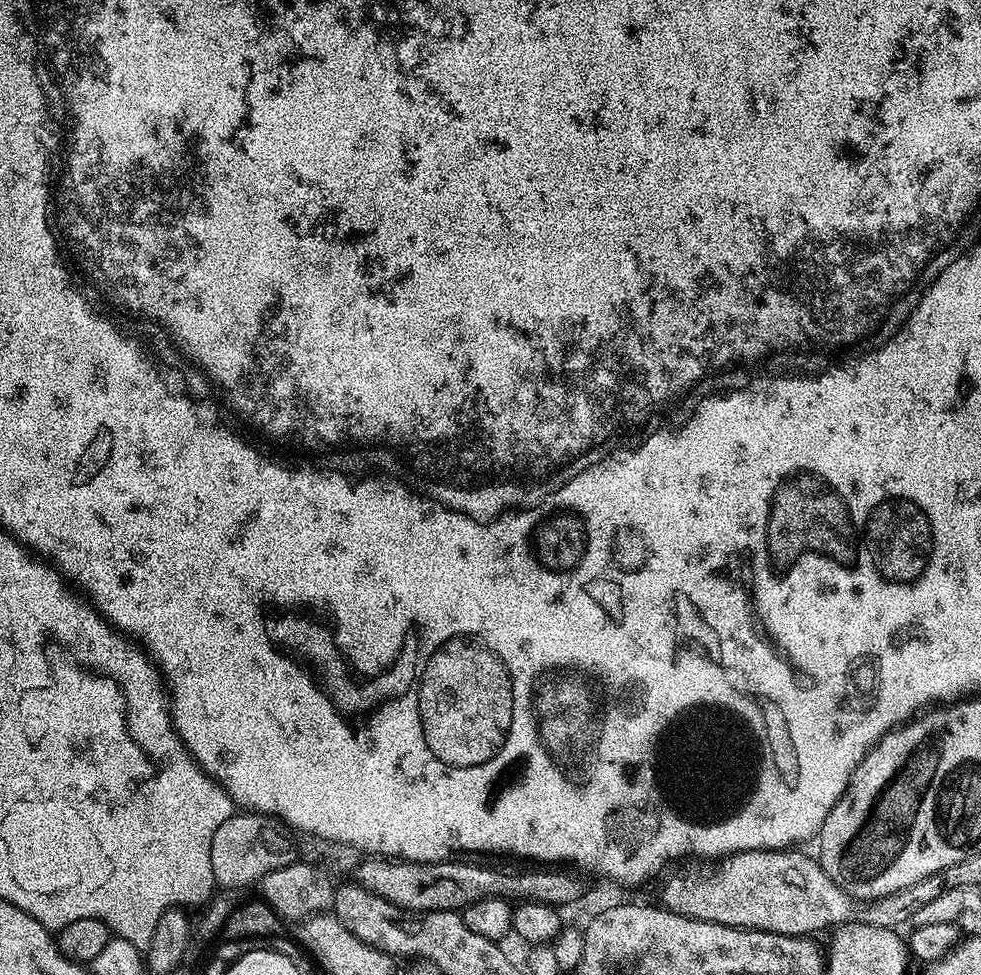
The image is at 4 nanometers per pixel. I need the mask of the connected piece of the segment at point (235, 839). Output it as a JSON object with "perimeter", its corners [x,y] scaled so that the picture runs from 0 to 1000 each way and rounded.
{"perimeter":[[[252,831],[242,832],[230,843],[218,851],[218,859],[214,864],[214,888],[220,897],[220,906],[228,911],[253,911],[264,908],[271,896],[283,892],[287,888],[296,888],[303,885],[306,870],[302,867],[303,858],[299,850],[295,849],[288,841],[283,841],[279,837],[271,837],[267,833],[254,833]]]}

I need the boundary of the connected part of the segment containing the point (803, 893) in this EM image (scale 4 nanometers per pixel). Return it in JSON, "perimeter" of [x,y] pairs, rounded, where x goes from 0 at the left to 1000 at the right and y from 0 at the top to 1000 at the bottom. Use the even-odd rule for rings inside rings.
{"perimeter":[[[791,871],[789,873],[756,873],[741,879],[726,898],[695,898],[685,902],[677,919],[678,930],[687,936],[695,936],[707,944],[727,945],[729,948],[748,950],[749,952],[777,954],[783,957],[805,958],[806,960],[833,959],[860,946],[879,946],[891,951],[914,953],[916,949],[927,947],[929,939],[937,930],[942,929],[964,911],[962,895],[949,897],[948,901],[934,905],[913,917],[904,918],[895,923],[873,923],[862,917],[857,910],[842,896],[835,883],[815,874],[818,872]]]}

